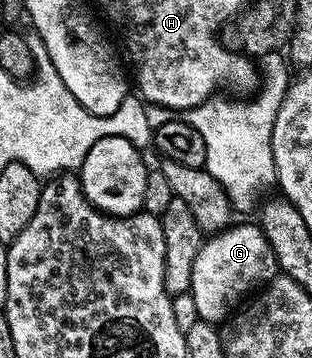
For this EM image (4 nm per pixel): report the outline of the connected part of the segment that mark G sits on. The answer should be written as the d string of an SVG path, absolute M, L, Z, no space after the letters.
M234 223L220 233L207 236L196 255L196 263L192 263L189 293L192 299L196 299L198 320L225 322L243 304L242 296L253 285L261 286L273 281L278 272L274 252L261 225Z

